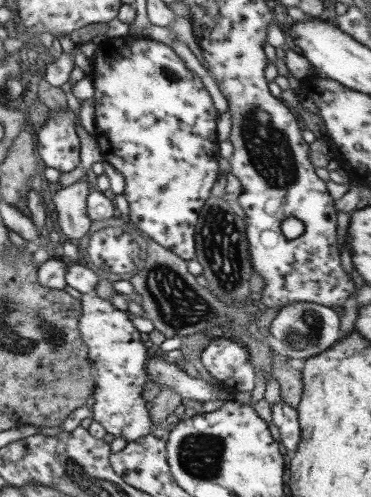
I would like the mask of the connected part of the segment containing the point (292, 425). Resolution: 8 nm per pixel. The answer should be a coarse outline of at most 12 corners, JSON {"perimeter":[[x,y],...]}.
{"perimeter":[[283,399],[271,405],[280,447],[294,456],[301,437],[297,410]]}

